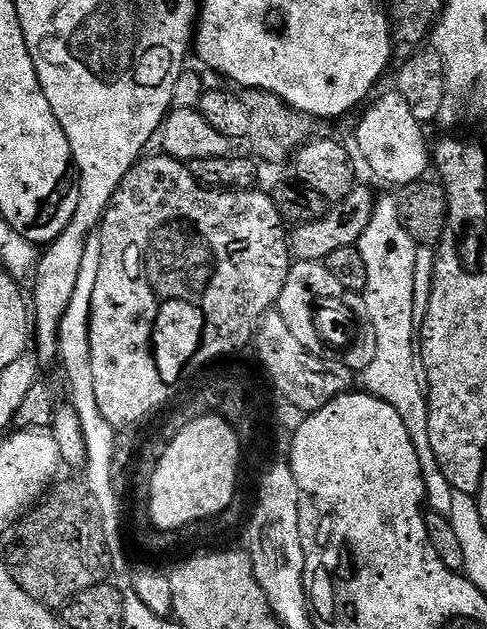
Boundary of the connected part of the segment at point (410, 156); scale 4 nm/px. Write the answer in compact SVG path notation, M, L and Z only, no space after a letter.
M376 106L372 113L363 116L356 130L356 144L371 172L392 188L415 185L432 166L430 146L424 142L418 146L417 138L410 134L415 128L415 120L409 115L394 120L396 110L392 106Z

